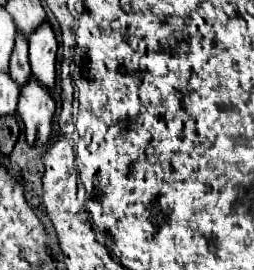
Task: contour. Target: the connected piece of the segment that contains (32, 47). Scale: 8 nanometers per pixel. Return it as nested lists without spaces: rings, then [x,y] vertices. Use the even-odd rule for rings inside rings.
[[[45,19],[43,25],[39,25],[29,35],[29,61],[33,77],[47,89],[53,89],[55,85],[55,53],[57,53],[57,39],[49,21]]]

